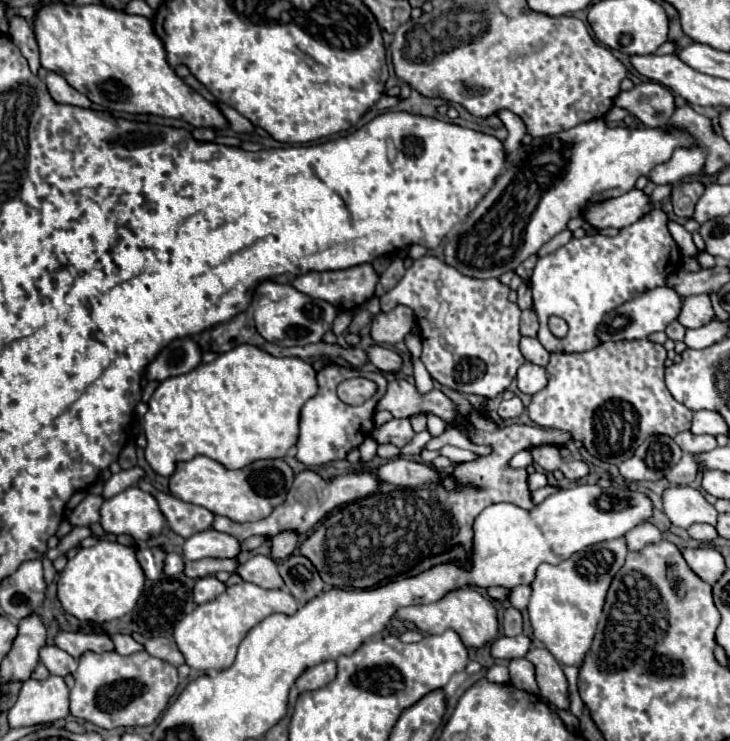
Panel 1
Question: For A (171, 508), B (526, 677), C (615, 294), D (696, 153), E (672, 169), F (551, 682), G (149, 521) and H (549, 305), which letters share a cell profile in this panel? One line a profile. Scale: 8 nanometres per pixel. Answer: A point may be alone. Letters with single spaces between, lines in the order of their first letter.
A
B
C H
D E
F
G

